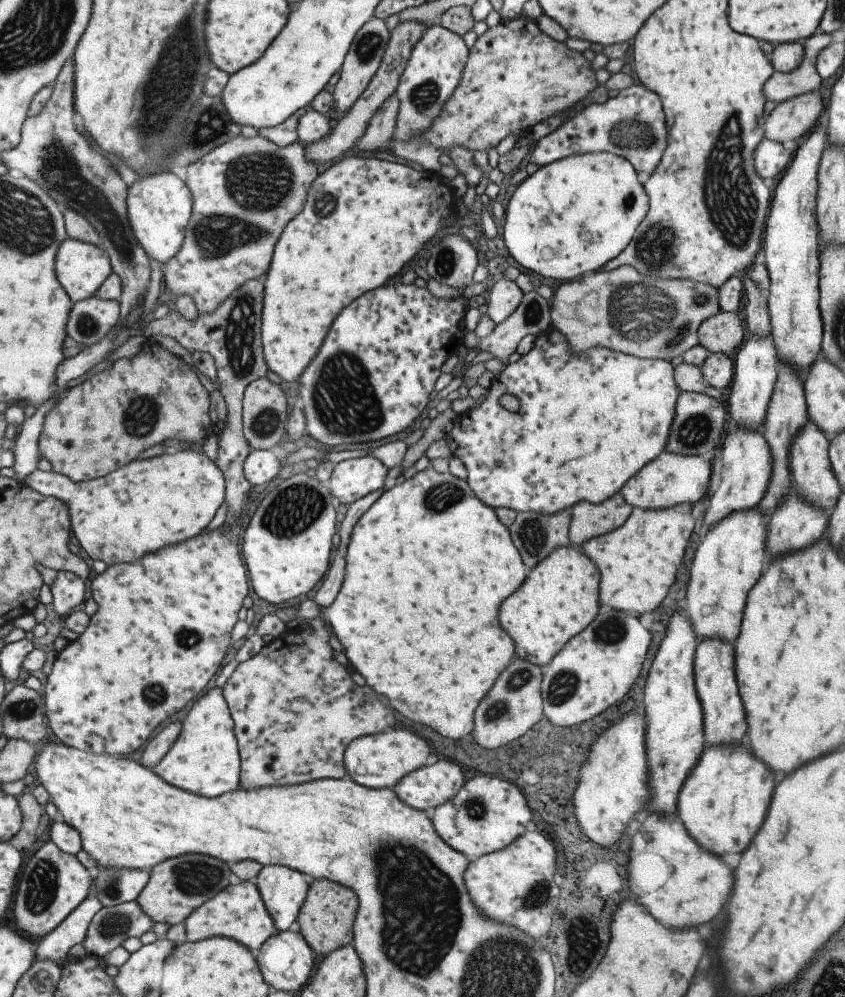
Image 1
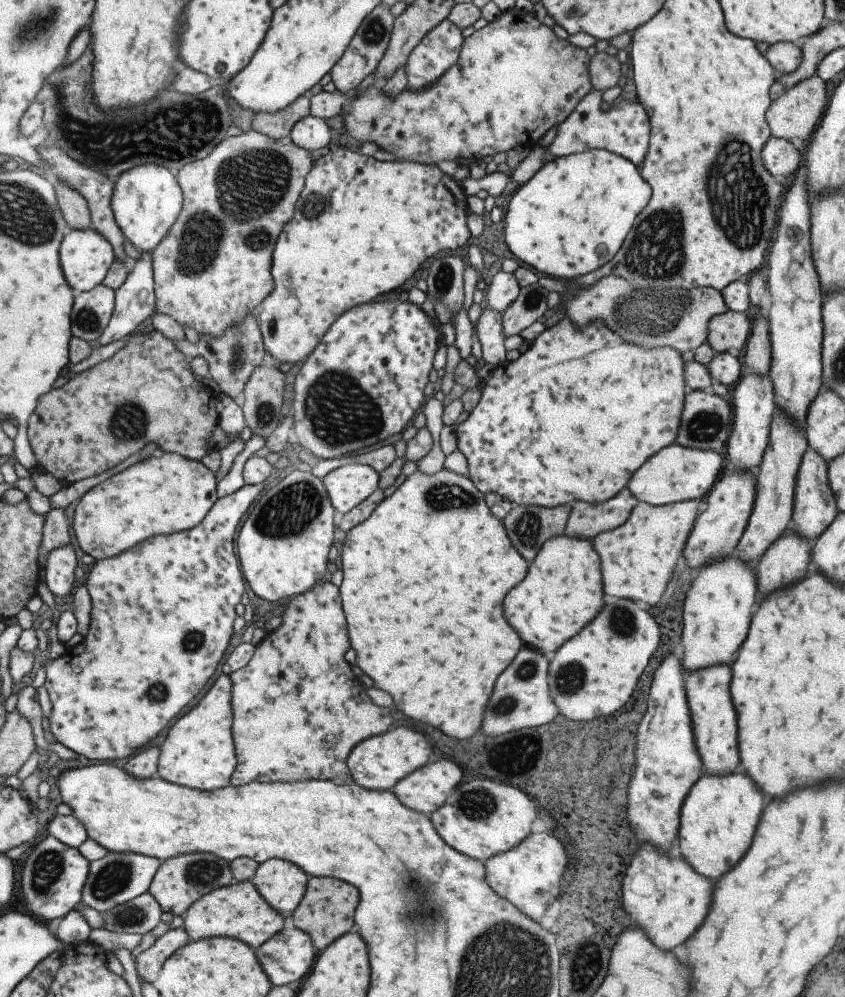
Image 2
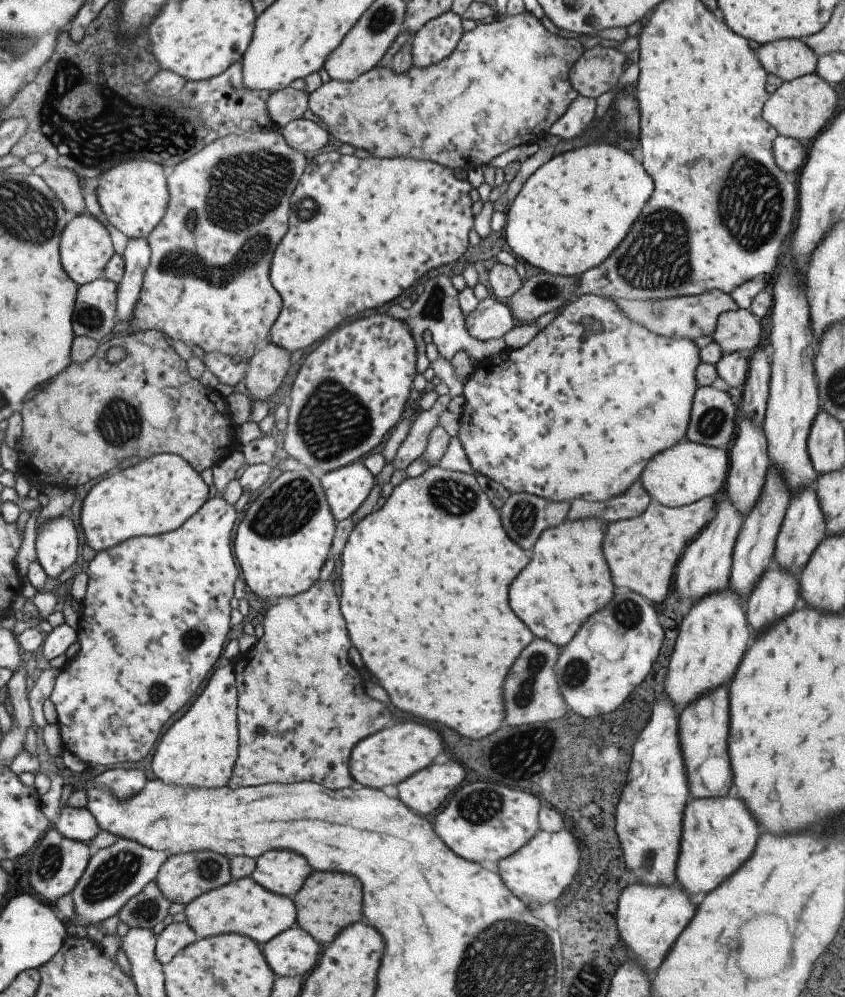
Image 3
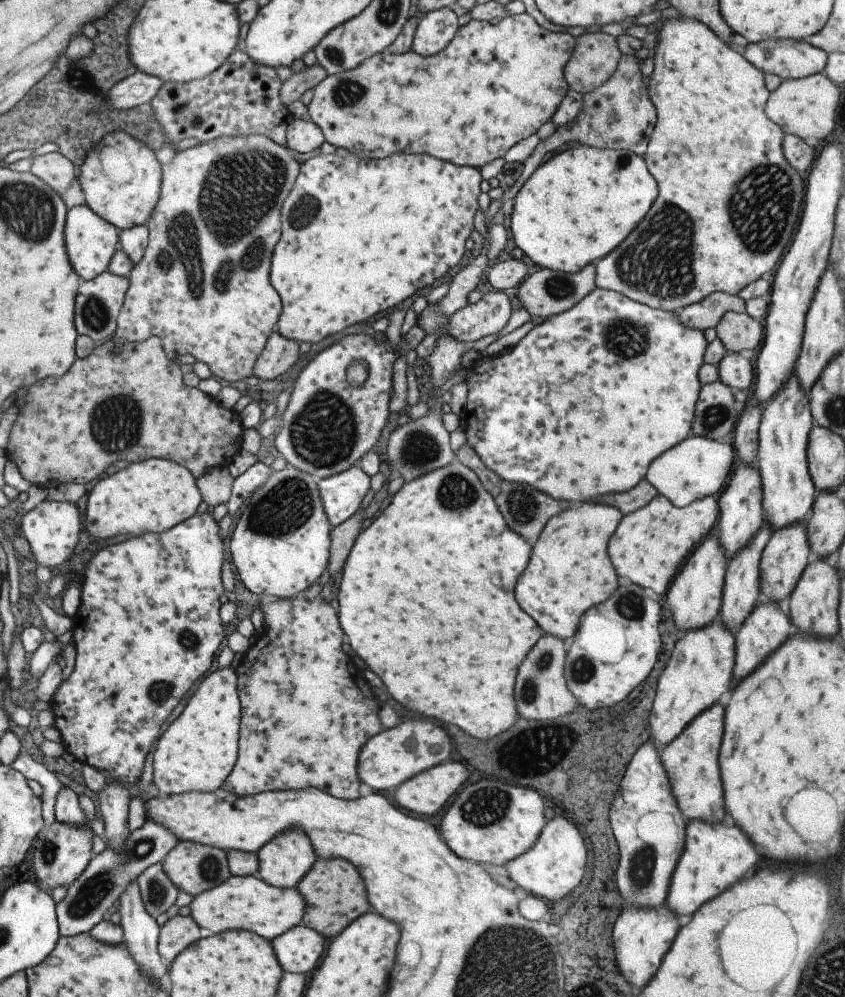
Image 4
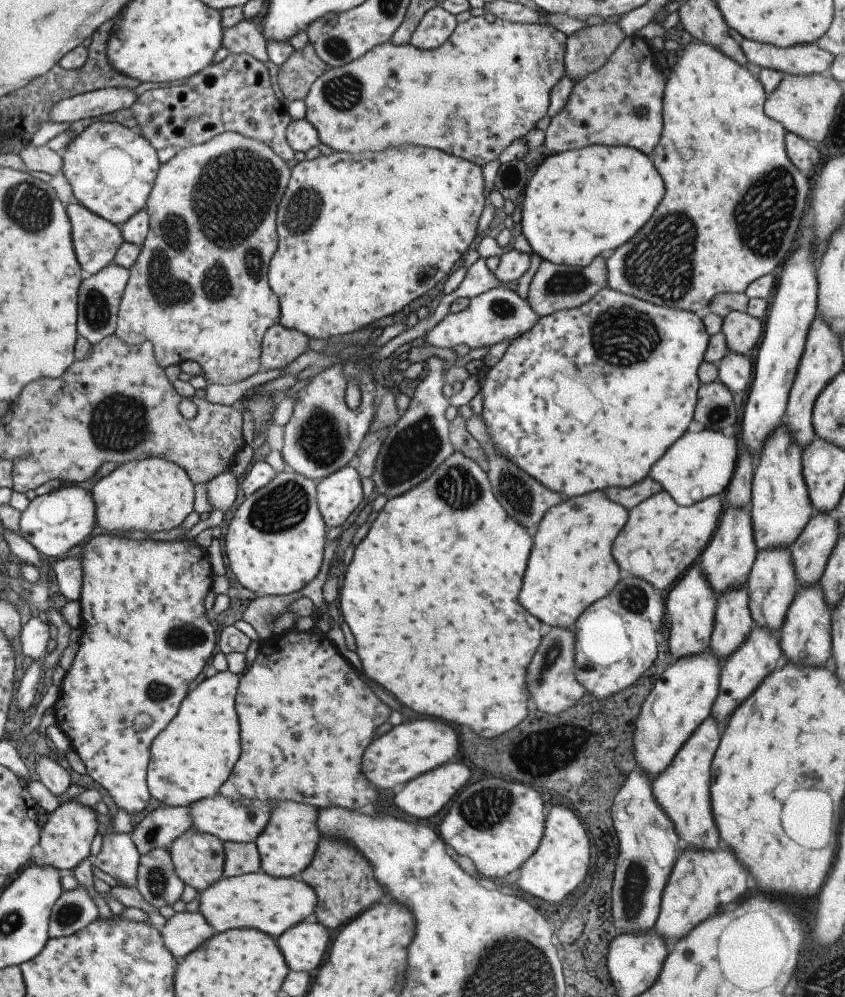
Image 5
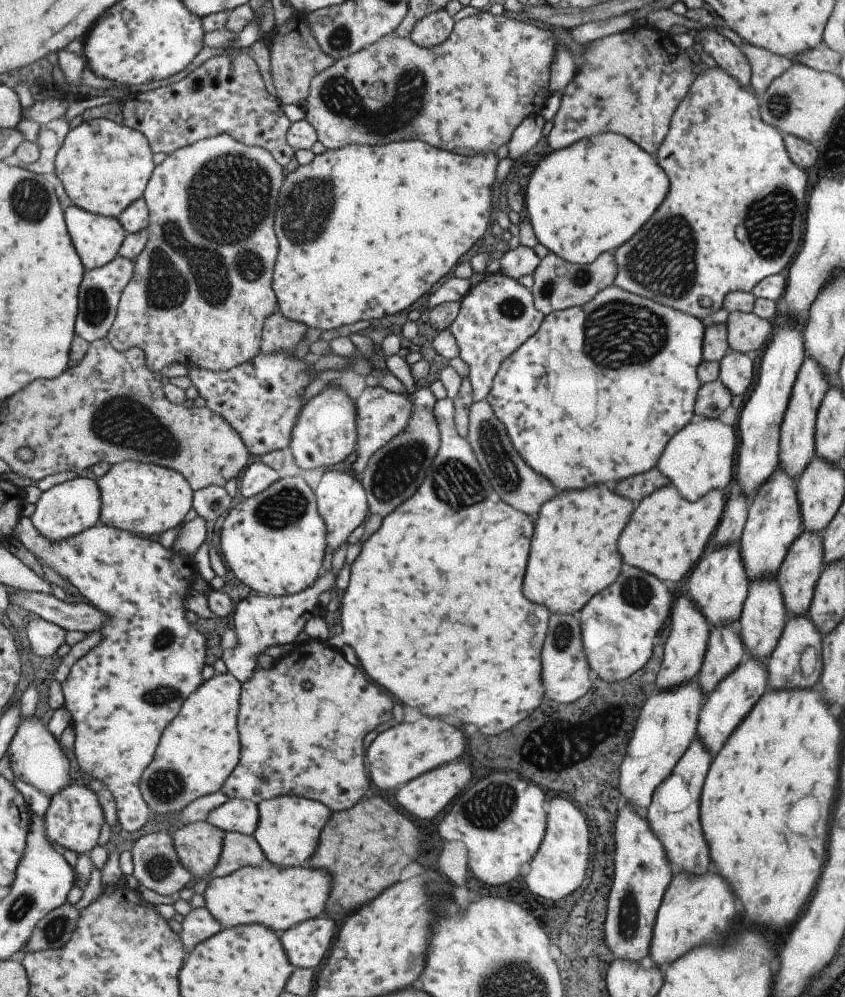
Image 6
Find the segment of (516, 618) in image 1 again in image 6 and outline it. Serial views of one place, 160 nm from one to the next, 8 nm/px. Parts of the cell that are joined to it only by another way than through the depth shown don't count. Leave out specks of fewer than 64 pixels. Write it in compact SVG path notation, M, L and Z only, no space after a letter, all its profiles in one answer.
M605 484L557 494L539 508L528 551L523 596L543 604L551 613L573 615L619 575L622 561L615 540L627 525L634 504L617 496Z

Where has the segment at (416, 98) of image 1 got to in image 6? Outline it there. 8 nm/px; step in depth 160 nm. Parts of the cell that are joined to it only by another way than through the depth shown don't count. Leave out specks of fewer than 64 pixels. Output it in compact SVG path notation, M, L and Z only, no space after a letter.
M444 9L423 16L410 31L408 39L416 46L432 48L442 44L451 34L454 22Z

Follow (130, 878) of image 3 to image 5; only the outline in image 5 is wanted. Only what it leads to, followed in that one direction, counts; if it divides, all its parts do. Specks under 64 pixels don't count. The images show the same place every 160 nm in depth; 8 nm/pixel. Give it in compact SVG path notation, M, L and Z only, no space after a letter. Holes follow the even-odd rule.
M161 806L149 812L131 830L129 836L139 856L153 848L168 849L175 838L191 829L191 816L186 806ZM77 884L73 890L61 891L60 898L54 903L49 918L47 936L49 936L49 939L70 936L91 924L97 917L97 907L93 899L89 896L85 887Z

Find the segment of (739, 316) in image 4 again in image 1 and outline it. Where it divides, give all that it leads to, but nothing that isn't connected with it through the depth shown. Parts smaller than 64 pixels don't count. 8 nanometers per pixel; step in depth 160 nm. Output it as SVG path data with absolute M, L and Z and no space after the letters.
M719 311L706 318L698 326L698 343L708 353L723 353L732 356L745 338L745 330L736 313Z

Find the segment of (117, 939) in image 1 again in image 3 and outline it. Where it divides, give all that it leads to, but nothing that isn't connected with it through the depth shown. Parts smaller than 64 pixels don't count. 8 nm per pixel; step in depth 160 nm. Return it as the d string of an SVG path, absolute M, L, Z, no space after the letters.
M151 880L145 888L130 900L127 900L117 912L119 922L128 928L152 928L166 917L170 903L163 898L159 888Z

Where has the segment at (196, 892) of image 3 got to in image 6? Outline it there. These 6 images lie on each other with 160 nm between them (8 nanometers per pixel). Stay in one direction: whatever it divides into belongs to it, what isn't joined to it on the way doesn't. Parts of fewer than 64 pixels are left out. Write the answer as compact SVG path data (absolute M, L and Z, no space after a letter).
M195 821L174 828L170 835L179 862L183 865L183 868L187 869L187 872L192 874L193 880L201 877L209 878L211 869L214 868L215 863L218 861L222 849L224 832L210 825L207 821Z

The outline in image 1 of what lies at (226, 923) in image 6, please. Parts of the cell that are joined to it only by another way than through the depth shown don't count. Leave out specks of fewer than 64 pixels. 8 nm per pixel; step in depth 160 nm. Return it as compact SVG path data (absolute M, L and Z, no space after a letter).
M235 880L192 910L184 920L184 929L186 941L195 942L211 936L229 937L249 950L257 950L277 931L253 881Z

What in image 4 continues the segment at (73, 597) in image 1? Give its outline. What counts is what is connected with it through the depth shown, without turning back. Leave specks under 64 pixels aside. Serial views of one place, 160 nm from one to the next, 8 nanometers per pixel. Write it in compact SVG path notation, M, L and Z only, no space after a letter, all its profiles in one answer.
M43 502L31 508L29 512L20 513L23 540L29 546L29 555L37 565L44 568L55 568L63 565L73 554L79 540L81 518L76 504L71 502Z

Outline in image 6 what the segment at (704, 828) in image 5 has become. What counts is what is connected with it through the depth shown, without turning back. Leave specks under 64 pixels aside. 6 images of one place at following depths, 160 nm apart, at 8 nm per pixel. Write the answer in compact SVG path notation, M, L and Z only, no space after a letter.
M694 738L671 769L671 774L657 785L643 814L648 827L662 844L673 874L703 875L709 870L708 846L698 821L698 806L711 759L710 752Z

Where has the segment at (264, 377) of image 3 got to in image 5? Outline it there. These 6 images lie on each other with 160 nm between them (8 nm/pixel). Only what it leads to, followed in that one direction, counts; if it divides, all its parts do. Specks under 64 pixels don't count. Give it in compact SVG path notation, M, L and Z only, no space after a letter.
M278 322L273 324L263 334L259 356L261 371L287 366L308 350L309 339L297 330L283 328Z

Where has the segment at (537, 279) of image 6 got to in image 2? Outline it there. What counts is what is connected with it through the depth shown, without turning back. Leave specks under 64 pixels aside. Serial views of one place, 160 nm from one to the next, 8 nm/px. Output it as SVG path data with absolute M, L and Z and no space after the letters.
M538 282L520 288L515 300L502 312L502 331L505 337L517 335L533 324L547 309L549 291Z

